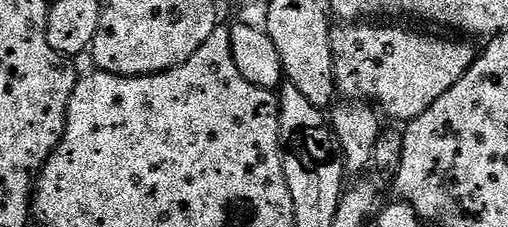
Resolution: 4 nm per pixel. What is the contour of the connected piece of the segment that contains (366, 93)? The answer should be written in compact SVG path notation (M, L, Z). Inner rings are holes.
M340 23L333 28L330 47L336 92L352 103L375 103L401 123L412 121L438 103L466 75L478 56L477 50L472 50L464 39L435 41L424 33L411 33L396 25L372 24L376 23Z

